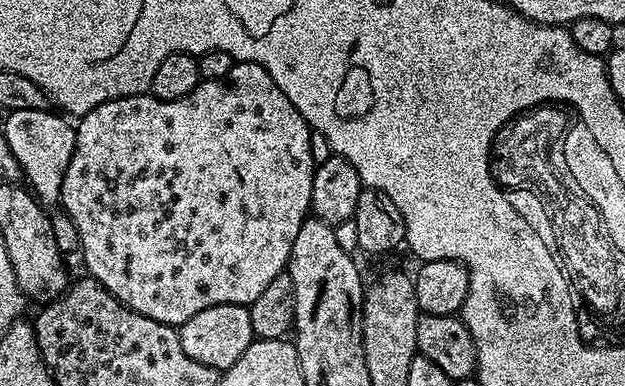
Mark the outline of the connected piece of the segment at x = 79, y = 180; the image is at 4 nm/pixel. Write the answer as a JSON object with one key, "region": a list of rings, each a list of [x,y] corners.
{"region":[[[234,62],[231,73],[227,73],[227,77],[206,79],[198,83],[197,88],[191,93],[187,93],[187,97],[179,97],[175,101],[157,99],[151,93],[107,101],[103,105],[91,109],[86,115],[80,116],[75,128],[77,132],[75,149],[71,155],[70,164],[67,165],[66,175],[62,179],[59,203],[60,206],[65,206],[65,211],[69,214],[74,229],[77,230],[77,239],[81,242],[81,259],[85,262],[86,269],[89,270],[86,271],[88,278],[99,281],[99,285],[103,285],[103,289],[107,289],[107,293],[115,296],[124,307],[131,308],[135,313],[143,313],[143,317],[151,317],[151,321],[159,321],[166,323],[168,327],[180,328],[182,323],[191,317],[195,317],[195,313],[203,313],[203,309],[208,307],[227,305],[228,303],[240,303],[242,305],[253,303],[255,297],[259,297],[259,293],[263,293],[263,289],[267,289],[267,285],[271,285],[271,281],[275,281],[275,277],[279,277],[288,268],[291,245],[295,245],[295,236],[299,233],[299,225],[303,225],[303,221],[310,218],[311,215],[311,185],[313,184],[315,164],[311,157],[311,141],[309,140],[311,128],[309,124],[305,122],[304,117],[299,113],[299,109],[295,109],[295,105],[291,105],[291,101],[287,101],[287,97],[283,97],[283,89],[279,89],[279,85],[275,85],[275,81],[271,81],[267,69],[263,69],[254,63]]]}

